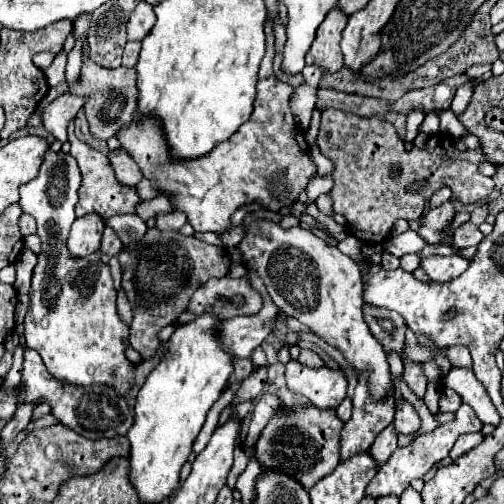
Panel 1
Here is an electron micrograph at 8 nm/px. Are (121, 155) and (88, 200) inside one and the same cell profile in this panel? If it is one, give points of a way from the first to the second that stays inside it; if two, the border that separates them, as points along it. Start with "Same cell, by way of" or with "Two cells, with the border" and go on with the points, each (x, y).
Two cells, with the border (108, 156), (109, 161), (111, 162), (113, 169), (115, 170), (117, 181), (125, 185), (135, 187)

